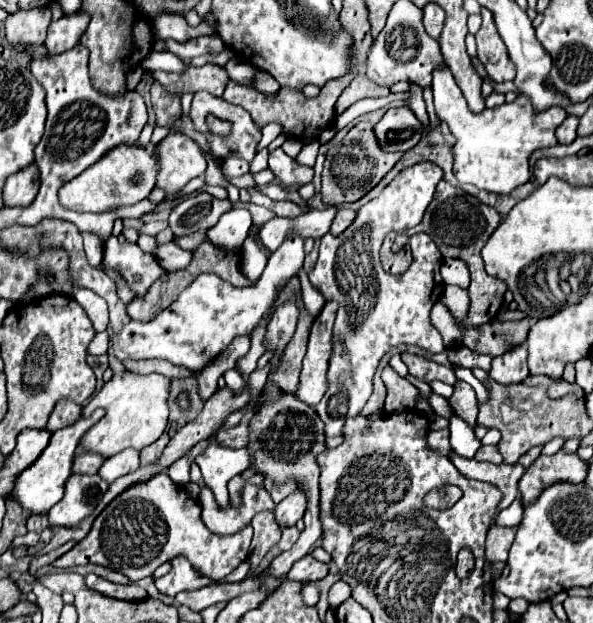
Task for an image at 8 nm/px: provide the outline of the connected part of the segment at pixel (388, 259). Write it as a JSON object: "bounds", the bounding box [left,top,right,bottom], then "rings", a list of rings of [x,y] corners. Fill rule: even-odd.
{"bounds":[380,232,413,274],"rings":[[[394,232],[386,236],[386,240],[384,240],[384,244],[382,244],[380,250],[380,256],[382,256],[384,270],[388,270],[390,274],[402,274],[402,272],[405,272],[409,268],[413,258],[411,252],[406,250],[406,246],[400,248],[398,252],[392,250],[395,238],[396,234]]]}

